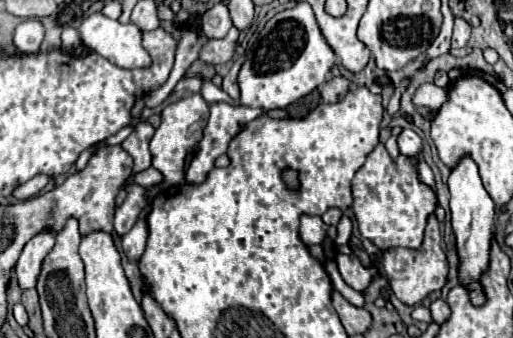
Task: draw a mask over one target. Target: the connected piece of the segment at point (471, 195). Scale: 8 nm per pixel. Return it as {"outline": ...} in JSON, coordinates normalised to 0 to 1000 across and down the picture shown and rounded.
{"outline":[[[903,464],[891,488],[891,500],[879,506],[875,565],[879,565],[879,660],[883,660],[883,683],[891,695],[891,743],[895,743],[895,825],[899,825],[899,837],[906,837],[914,849],[922,902],[942,902],[945,873],[934,843],[934,814],[953,784],[965,607],[961,607],[961,589],[953,583],[953,571],[945,571],[930,488],[922,476],[914,476],[914,464]]]}

